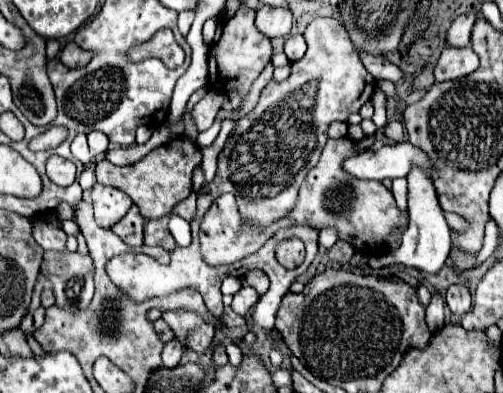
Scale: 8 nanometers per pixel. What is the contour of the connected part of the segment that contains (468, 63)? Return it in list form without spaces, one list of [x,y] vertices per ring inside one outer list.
[[[448,47],[442,51],[438,65],[436,65],[436,81],[448,81],[448,79],[458,79],[458,77],[466,77],[472,71],[476,71],[478,67],[478,55],[470,49],[456,49],[456,47]]]

